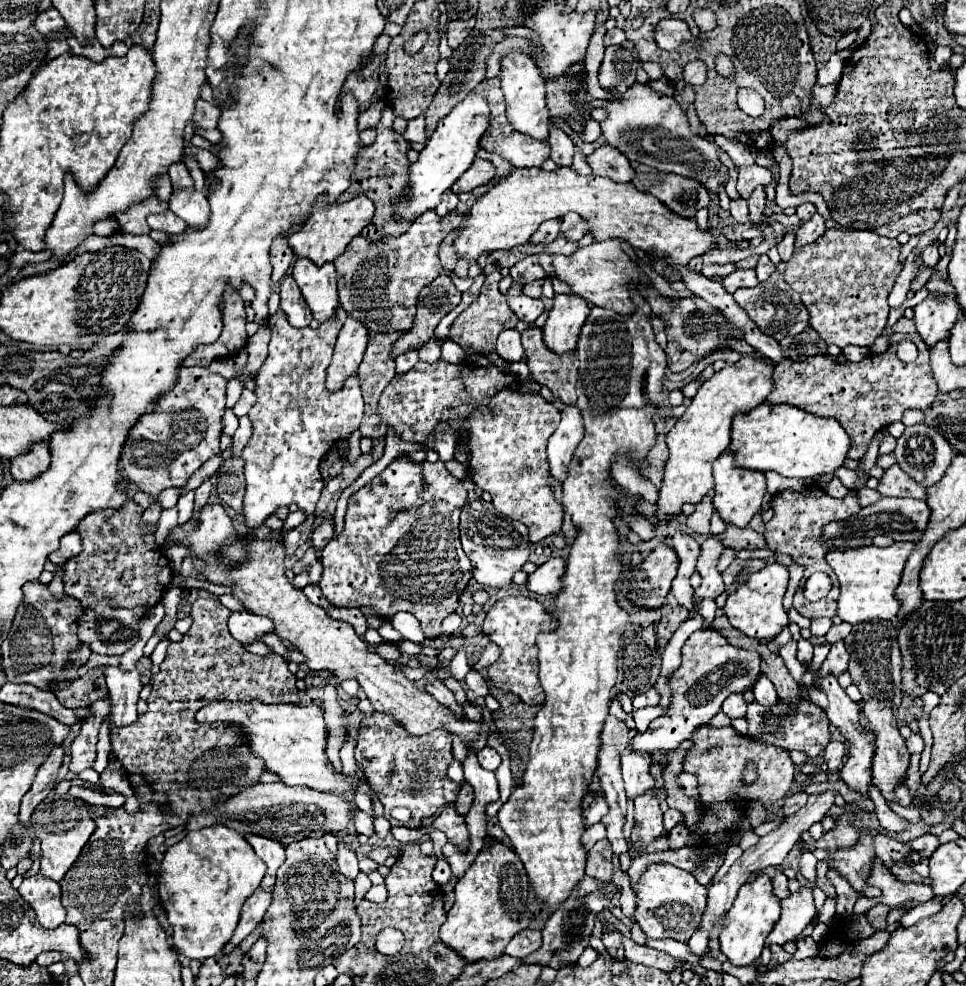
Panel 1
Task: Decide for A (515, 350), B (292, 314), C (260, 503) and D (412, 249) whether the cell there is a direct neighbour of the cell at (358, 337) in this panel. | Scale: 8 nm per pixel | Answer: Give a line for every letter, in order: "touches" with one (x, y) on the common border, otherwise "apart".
A: apart
B: apart
C: touches (330, 362)
D: touches (361, 324)

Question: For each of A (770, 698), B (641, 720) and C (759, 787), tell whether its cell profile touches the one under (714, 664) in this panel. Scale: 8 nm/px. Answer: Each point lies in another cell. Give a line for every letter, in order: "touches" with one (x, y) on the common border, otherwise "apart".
A: touches (756, 680)
B: touches (653, 720)
C: touches (699, 728)

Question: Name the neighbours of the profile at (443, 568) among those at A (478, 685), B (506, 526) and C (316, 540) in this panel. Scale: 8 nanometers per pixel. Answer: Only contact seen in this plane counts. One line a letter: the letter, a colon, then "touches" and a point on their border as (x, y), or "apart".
A: apart
B: touches (460, 540)
C: touches (327, 543)

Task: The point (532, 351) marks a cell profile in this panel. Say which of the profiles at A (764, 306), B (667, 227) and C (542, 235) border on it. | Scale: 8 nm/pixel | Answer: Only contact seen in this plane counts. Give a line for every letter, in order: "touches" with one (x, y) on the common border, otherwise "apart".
A: apart
B: apart
C: apart

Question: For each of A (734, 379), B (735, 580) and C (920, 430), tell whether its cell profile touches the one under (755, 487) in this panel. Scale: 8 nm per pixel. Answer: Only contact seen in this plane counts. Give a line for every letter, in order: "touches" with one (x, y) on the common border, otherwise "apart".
A: touches (712, 468)
B: apart
C: apart

